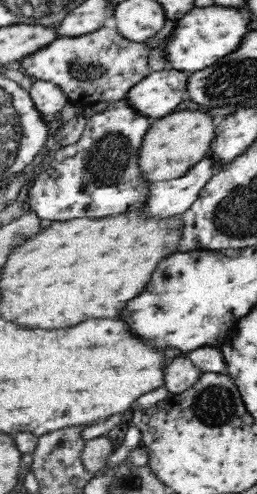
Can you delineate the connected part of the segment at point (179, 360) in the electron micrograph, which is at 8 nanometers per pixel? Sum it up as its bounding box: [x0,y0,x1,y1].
[166,354,202,394]

